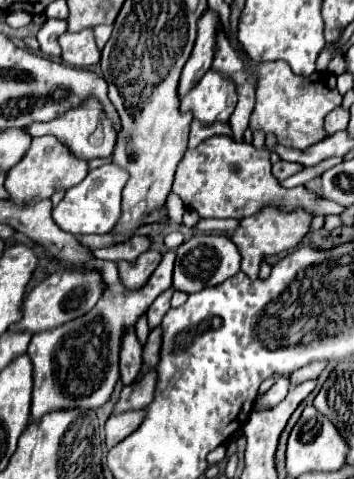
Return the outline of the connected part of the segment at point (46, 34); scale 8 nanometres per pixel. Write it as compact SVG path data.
M47 19L45 25L41 27L41 31L37 33L37 41L39 41L39 49L45 57L61 57L61 49L59 49L59 35L65 33L67 23L61 19Z

